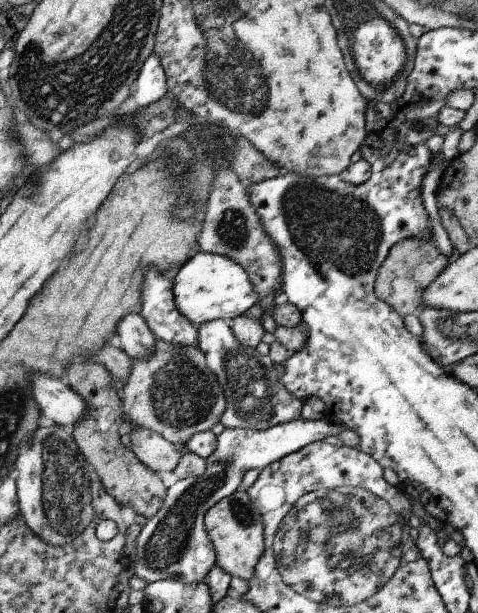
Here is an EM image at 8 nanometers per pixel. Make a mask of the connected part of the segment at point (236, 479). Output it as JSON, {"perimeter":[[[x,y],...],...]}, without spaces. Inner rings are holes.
{"perimeter":[[[325,416],[312,421],[300,418],[262,431],[225,428],[222,433],[216,436],[216,451],[214,455],[206,459],[206,471],[202,475],[190,476],[174,483],[166,490],[166,499],[164,499],[162,509],[154,517],[142,521],[141,532],[134,544],[137,552],[131,558],[135,575],[144,580],[147,585],[155,581],[171,578],[180,579],[180,581],[186,581],[186,583],[202,583],[202,581],[205,581],[206,575],[210,573],[210,569],[214,567],[216,561],[214,546],[210,541],[210,537],[208,537],[206,527],[204,527],[204,517],[206,517],[208,509],[240,489],[244,474],[251,468],[262,470],[270,463],[274,463],[274,461],[278,461],[278,459],[282,459],[282,457],[286,457],[286,455],[290,455],[290,453],[294,453],[298,449],[302,449],[304,446],[318,440],[333,441],[336,435],[340,434],[344,429],[348,429],[348,427],[330,423],[330,419],[326,419]]]}

